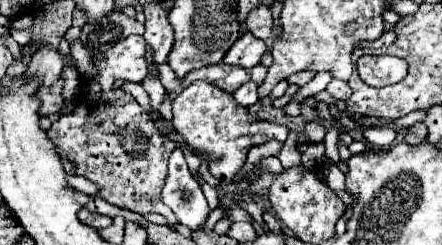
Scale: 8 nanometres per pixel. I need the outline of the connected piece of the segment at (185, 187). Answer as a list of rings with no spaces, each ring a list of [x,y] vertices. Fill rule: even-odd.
[[[177,147],[169,157],[169,173],[163,185],[163,203],[171,207],[181,225],[201,229],[207,221],[209,207],[199,183],[189,173],[183,151]]]

